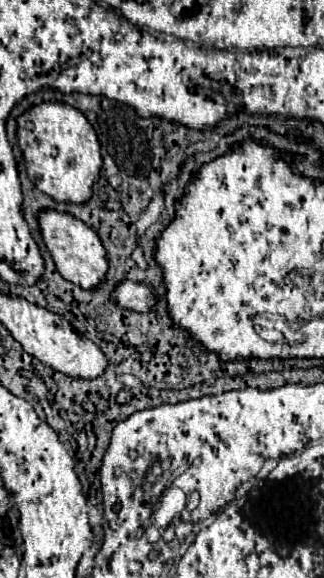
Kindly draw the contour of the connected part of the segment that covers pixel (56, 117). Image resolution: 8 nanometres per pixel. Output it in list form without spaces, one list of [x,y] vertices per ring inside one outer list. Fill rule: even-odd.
[[[41,103],[31,107],[17,121],[19,147],[33,185],[51,199],[57,199],[57,203],[87,203],[93,197],[97,171],[101,171],[101,147],[85,115],[71,105]]]

